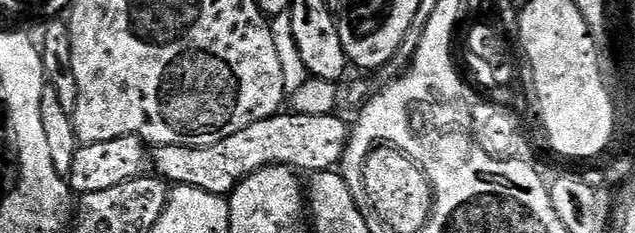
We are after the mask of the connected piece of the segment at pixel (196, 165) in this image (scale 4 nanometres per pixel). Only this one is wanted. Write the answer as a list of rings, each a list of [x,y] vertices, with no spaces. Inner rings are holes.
[[[280,112],[271,118],[257,120],[257,124],[249,124],[249,128],[221,140],[221,144],[156,146],[153,170],[158,177],[175,186],[192,186],[210,194],[227,196],[250,174],[256,174],[266,166],[290,166],[296,172],[318,172],[338,167],[347,150],[348,135],[348,123],[343,123],[335,114],[305,116]]]

